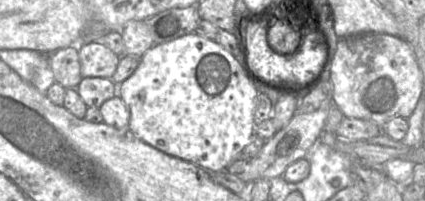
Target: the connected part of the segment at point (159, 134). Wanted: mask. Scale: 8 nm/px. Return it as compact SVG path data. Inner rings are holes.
M196 32L163 44L154 44L141 57L134 73L116 85L118 96L129 110L128 130L136 138L209 173L227 169L241 156L255 133L254 112L258 89L248 79L239 60L215 41Z

